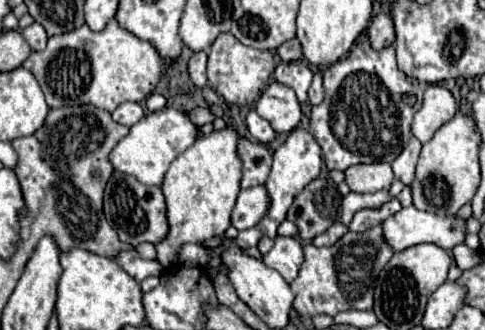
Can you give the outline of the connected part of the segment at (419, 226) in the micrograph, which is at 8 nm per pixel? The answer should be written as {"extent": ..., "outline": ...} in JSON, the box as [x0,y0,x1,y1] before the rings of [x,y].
{"extent":[382,207,464,253],"outline":[[[402,207],[396,215],[388,217],[382,223],[384,229],[384,239],[386,243],[392,247],[394,253],[404,251],[412,245],[420,245],[420,243],[434,243],[446,251],[450,251],[454,245],[464,243],[464,219],[456,219],[456,217],[438,217],[438,215],[430,215],[426,211],[418,211],[416,207]]]}

